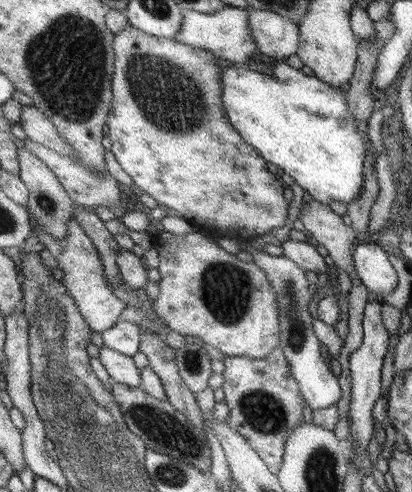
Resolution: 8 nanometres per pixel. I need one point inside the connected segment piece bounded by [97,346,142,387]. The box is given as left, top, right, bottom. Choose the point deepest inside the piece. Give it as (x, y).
(122, 369)

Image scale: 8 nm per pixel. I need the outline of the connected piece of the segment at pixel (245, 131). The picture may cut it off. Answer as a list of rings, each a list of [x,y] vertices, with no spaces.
[[[282,59],[262,73],[249,70],[246,63],[234,63],[224,70],[223,106],[239,134],[268,159],[276,171],[290,174],[317,202],[328,206],[332,202],[349,204],[362,193],[366,144],[358,130],[358,122],[348,110],[346,92],[342,88],[332,88],[316,76],[306,78]]]

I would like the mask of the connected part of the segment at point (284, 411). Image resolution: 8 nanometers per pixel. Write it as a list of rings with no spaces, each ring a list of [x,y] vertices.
[[[278,346],[266,358],[226,356],[224,365],[222,389],[230,407],[227,424],[247,439],[269,470],[277,475],[282,469],[285,445],[304,416],[304,398],[292,374],[291,363]]]

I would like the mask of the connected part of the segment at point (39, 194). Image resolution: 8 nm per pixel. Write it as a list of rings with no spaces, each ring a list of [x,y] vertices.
[[[25,146],[19,148],[18,164],[19,177],[29,191],[27,209],[36,218],[36,224],[42,228],[44,234],[48,234],[48,236],[52,236],[56,240],[66,238],[66,222],[70,220],[70,216],[73,216],[74,205],[64,191],[64,187],[60,184],[60,180],[56,178],[56,174],[38,156],[32,154]]]

